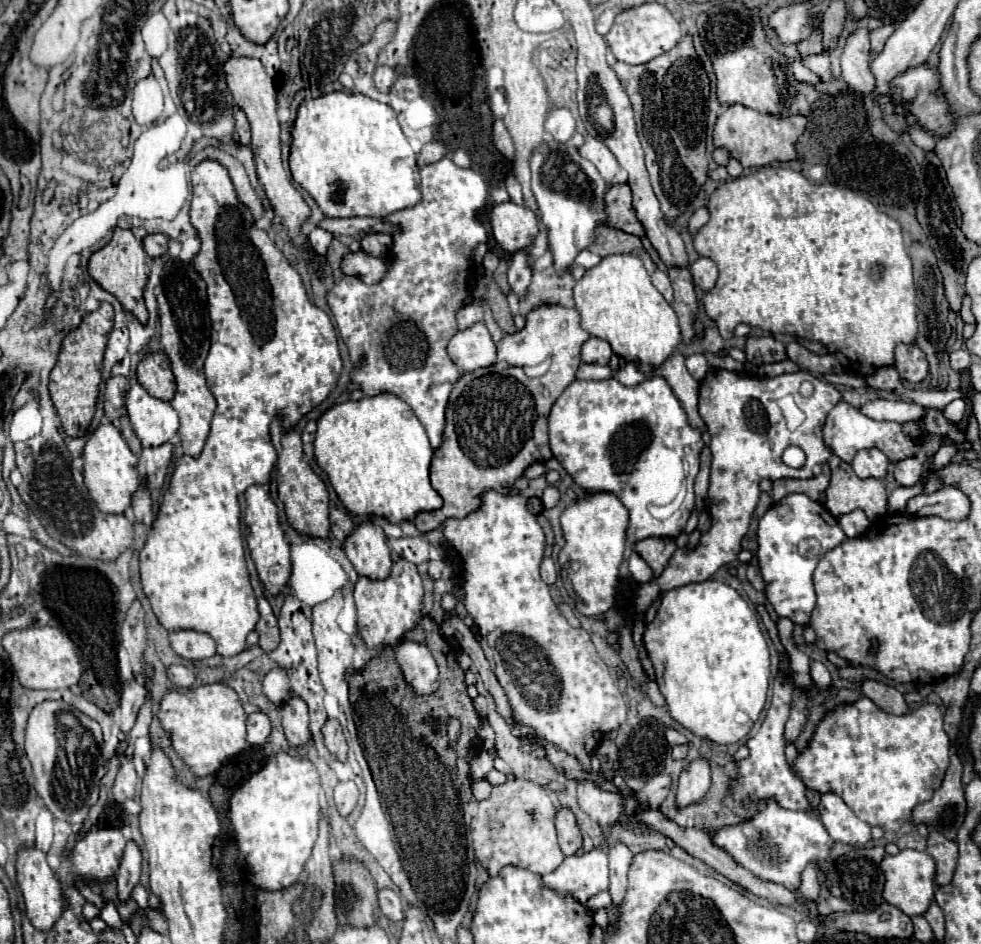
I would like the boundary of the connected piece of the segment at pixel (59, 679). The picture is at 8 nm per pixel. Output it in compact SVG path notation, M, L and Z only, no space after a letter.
M28 626L22 630L10 630L4 636L2 646L10 656L12 668L16 670L20 684L28 690L70 688L82 676L82 664L76 646L66 636L66 631L61 626Z

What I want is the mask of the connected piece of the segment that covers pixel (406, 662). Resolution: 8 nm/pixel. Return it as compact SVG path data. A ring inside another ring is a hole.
M402 642L396 652L396 662L404 680L418 696L428 696L438 690L438 666L428 646L418 642Z

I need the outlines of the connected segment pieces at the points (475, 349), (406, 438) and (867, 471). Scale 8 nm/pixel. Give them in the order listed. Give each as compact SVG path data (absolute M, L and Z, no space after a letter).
M484 322L458 330L448 344L448 356L462 372L470 372L496 362L496 346Z
M380 392L372 398L362 398L358 402L342 402L328 408L320 420L314 436L314 456L318 466L328 474L332 488L338 498L352 514L360 516L384 516L390 522L402 522L414 518L422 510L436 510L442 506L440 494L430 486L430 460L432 446L428 436L414 416L412 408L390 392Z
M878 448L862 450L852 460L852 468L860 478L878 478L878 480L882 480L888 474L888 458Z

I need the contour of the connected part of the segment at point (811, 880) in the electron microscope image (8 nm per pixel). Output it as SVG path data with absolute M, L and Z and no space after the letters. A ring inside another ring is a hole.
M810 862L806 866L806 870L802 872L802 884L800 884L800 892L806 900L816 900L818 898L818 880L816 880L816 862Z

